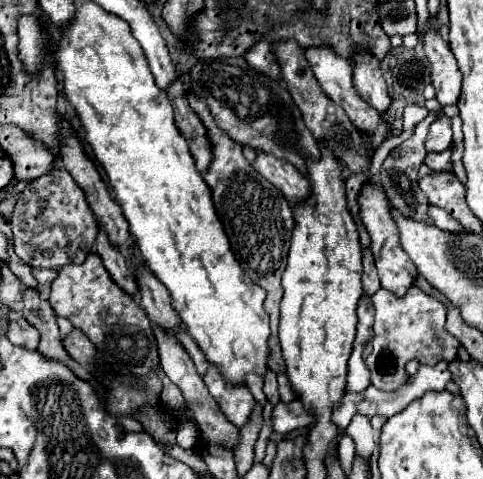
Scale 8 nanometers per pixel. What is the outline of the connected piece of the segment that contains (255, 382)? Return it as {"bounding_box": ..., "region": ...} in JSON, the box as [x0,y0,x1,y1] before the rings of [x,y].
{"bounding_box":[246,373,266,405],"region":[[[252,373],[250,377],[246,375],[246,387],[252,391],[252,395],[254,395],[256,401],[260,401],[262,405],[266,403],[266,395],[264,395],[264,391],[262,391],[262,387],[264,387],[264,379],[262,379],[260,375],[256,375],[256,373]]]}

